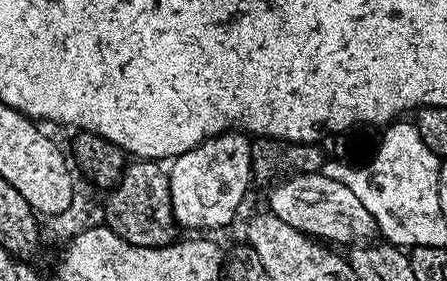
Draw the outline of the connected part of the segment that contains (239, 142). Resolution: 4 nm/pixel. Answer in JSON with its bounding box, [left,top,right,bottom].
[168,132,251,228]

